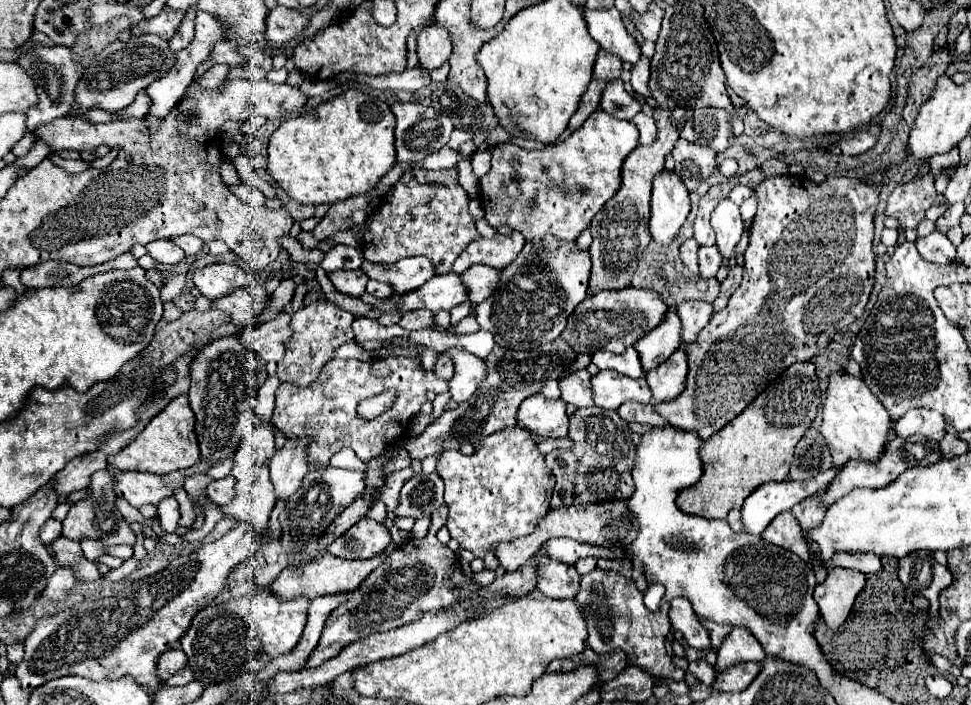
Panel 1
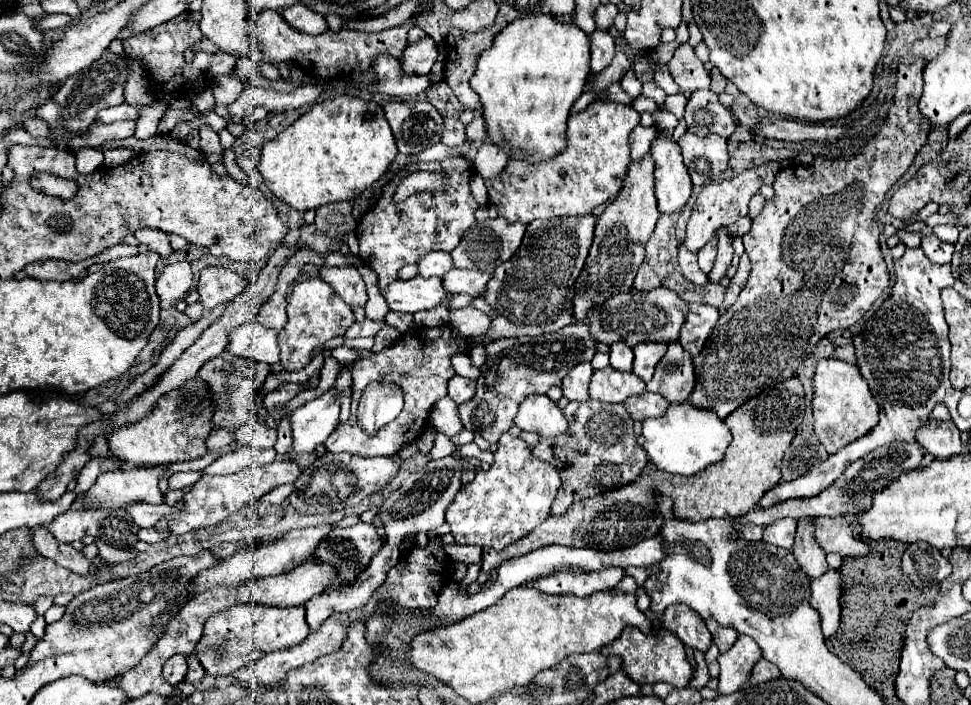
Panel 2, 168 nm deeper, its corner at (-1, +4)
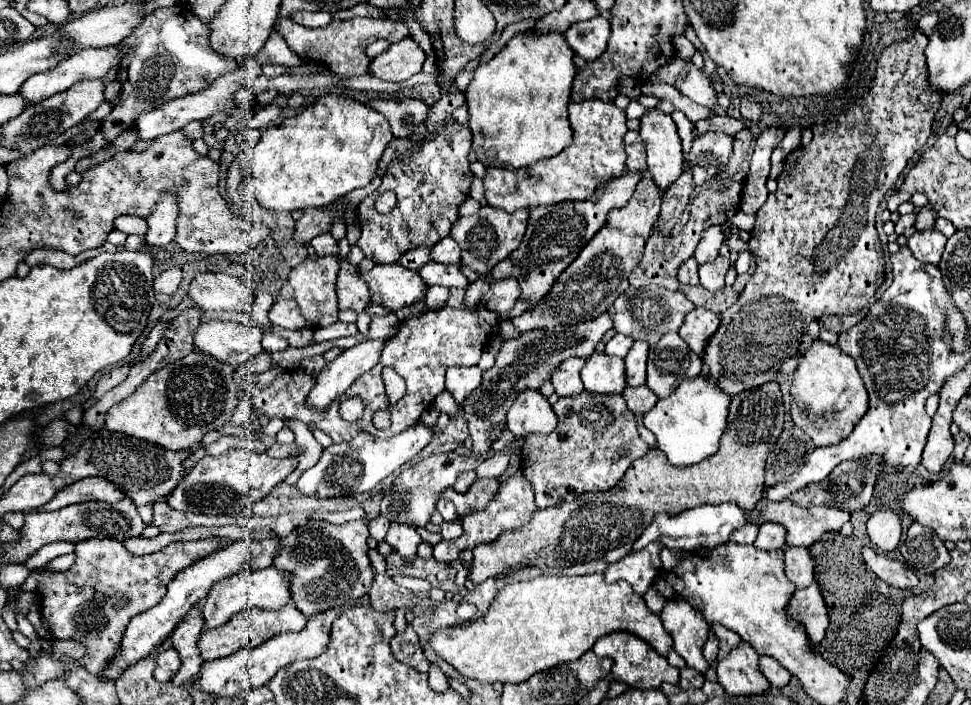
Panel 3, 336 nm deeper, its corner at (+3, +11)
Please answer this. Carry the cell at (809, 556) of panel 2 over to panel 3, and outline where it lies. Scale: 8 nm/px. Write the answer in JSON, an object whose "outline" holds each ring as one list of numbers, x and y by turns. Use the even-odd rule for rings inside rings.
{"outline":[[786,546,786,576,798,586,806,588,814,580,814,558,806,546]]}

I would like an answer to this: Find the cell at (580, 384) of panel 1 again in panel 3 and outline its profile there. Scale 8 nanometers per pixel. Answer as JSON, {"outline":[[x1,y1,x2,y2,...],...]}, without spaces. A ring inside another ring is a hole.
{"outline":[[570,358,564,360,558,370,552,374,552,386,556,390,556,394,562,396,572,396,572,394,580,394,584,390,582,380,580,380,580,370,584,366,584,358]]}

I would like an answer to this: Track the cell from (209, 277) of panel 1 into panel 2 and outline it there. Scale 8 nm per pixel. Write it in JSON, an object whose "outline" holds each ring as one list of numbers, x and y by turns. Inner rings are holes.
{"outline":[[206,267,202,269,200,281,196,285,196,291,200,295,200,303,206,309,214,309,222,303,232,301,246,289,246,279,242,275,236,275,222,267]]}

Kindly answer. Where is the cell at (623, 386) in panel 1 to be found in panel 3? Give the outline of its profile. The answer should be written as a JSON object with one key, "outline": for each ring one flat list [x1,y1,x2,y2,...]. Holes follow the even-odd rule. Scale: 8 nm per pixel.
{"outline":[[592,354,580,376,584,388,594,394,622,394,626,388,626,366,622,358]]}

